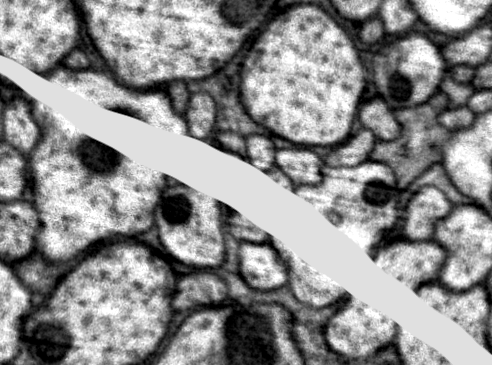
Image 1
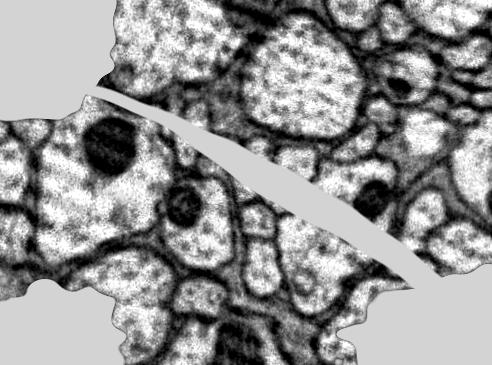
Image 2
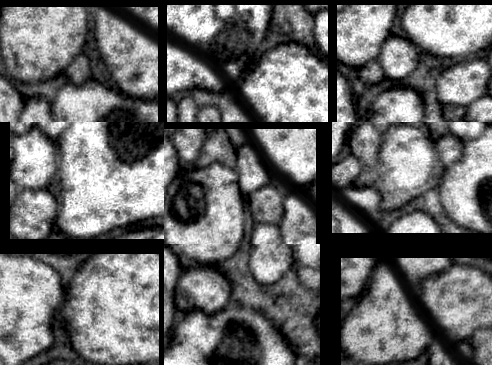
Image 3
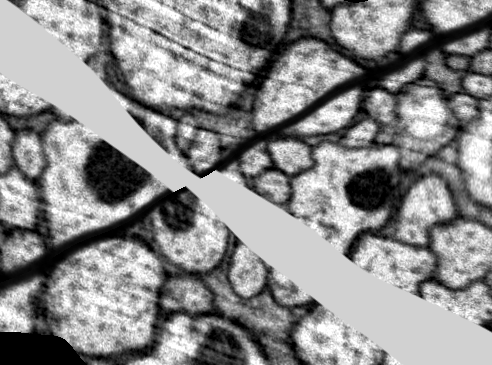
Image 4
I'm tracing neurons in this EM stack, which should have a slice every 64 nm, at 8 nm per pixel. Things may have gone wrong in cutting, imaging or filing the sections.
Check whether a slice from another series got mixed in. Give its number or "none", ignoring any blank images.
none

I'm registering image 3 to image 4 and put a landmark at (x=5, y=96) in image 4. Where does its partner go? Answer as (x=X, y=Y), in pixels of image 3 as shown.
(x=20, y=60)

